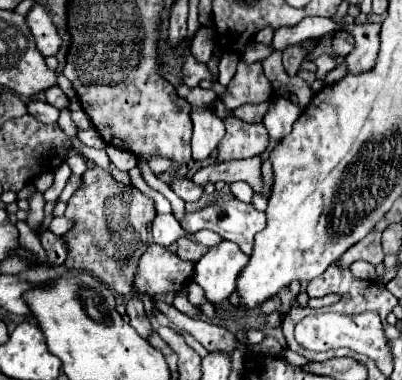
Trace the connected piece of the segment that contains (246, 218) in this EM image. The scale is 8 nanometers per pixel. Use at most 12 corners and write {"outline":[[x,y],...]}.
{"outline":[[237,198],[185,212],[187,232],[213,230],[247,256],[267,226],[263,212]]}

